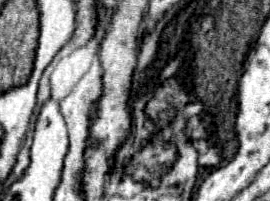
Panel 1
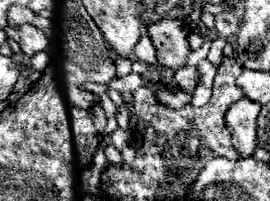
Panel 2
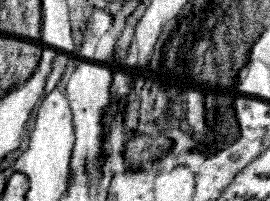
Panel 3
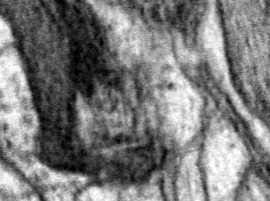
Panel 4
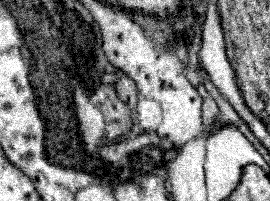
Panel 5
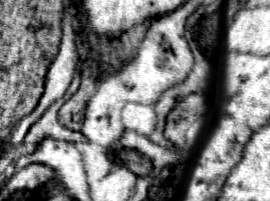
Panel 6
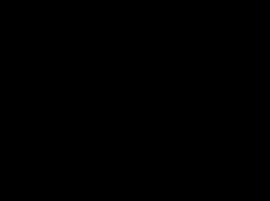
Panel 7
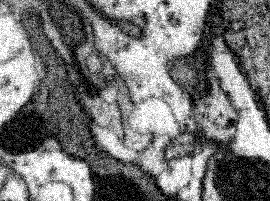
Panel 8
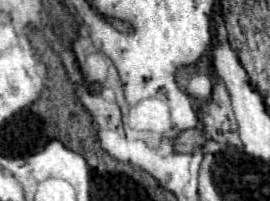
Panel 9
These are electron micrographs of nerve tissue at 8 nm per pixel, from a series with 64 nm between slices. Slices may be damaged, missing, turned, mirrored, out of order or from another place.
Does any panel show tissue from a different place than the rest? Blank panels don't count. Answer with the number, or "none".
2

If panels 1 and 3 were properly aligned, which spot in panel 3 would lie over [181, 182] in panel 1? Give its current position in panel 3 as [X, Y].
[186, 165]

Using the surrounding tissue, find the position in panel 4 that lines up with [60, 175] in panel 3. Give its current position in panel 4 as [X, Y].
[212, 185]

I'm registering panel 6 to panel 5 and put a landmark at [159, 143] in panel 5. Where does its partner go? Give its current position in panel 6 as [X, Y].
[129, 147]

